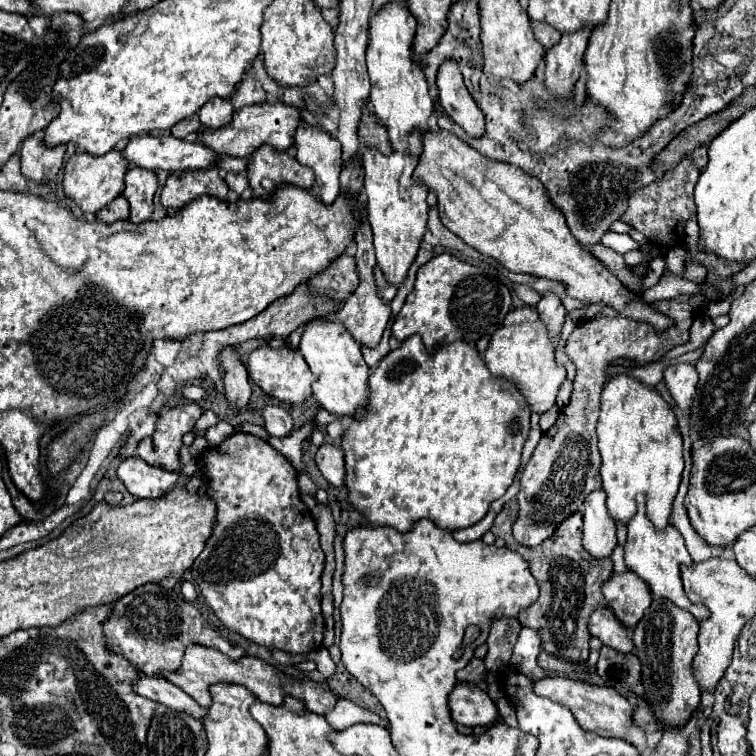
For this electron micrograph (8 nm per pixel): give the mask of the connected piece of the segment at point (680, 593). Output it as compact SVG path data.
M640 494L636 498L638 502L638 512L632 516L632 520L628 522L628 540L624 544L624 558L626 558L626 566L630 570L634 570L640 578L644 578L650 586L650 592L654 598L668 598L672 600L676 606L688 610L696 620L702 620L708 616L708 610L704 606L692 604L690 598L686 596L684 588L682 588L682 580L680 580L680 566L692 564L692 558L684 546L684 538L678 532L678 528L674 524L668 524L668 528L656 528L650 518L644 512L644 504L646 504L646 496Z

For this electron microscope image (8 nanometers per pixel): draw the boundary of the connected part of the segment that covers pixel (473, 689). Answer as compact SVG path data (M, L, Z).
M470 682L456 684L456 688L448 696L448 706L452 712L452 720L470 728L492 726L498 720L496 704L484 690Z

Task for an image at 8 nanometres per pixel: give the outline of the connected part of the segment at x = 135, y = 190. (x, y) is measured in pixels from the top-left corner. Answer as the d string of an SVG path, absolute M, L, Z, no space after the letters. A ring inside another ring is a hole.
M130 168L126 172L126 188L124 196L130 202L130 220L144 222L150 220L154 204L152 198L158 190L158 178L154 172L144 168Z

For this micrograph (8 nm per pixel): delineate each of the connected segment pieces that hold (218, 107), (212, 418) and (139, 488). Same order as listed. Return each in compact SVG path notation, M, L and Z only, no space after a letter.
M212 98L200 108L198 116L200 122L208 128L222 128L232 120L234 106L230 104L228 98Z
M212 410L204 411L202 416L196 422L195 427L193 428L193 433L196 434L197 431L205 431L210 426L217 424L220 420L213 413Z
M136 456L122 460L116 474L134 498L160 498L180 478L180 472L150 466Z

